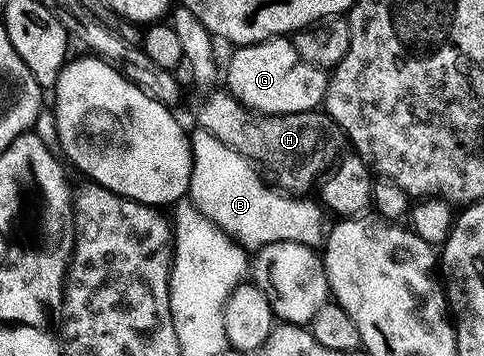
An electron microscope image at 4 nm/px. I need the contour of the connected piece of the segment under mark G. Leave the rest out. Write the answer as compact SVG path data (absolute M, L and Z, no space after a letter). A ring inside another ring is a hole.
M275 38L265 40L259 44L244 44L233 49L234 52L224 64L224 82L231 96L239 100L242 107L252 112L265 112L268 116L279 116L280 114L292 114L293 112L315 111L326 99L327 73L323 69L312 66L296 54L293 43L286 38Z

